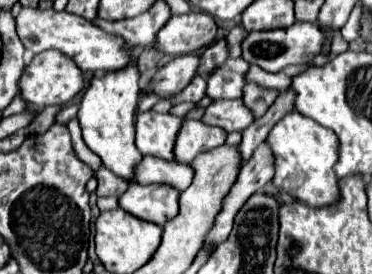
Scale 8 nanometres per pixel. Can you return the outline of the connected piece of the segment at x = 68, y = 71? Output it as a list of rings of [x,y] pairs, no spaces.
[[[50,49],[44,53],[38,53],[32,57],[32,61],[24,67],[24,73],[20,75],[20,85],[18,85],[18,95],[26,101],[32,103],[36,109],[48,107],[48,105],[66,105],[70,103],[84,87],[84,75],[82,71],[68,61],[60,51]]]

